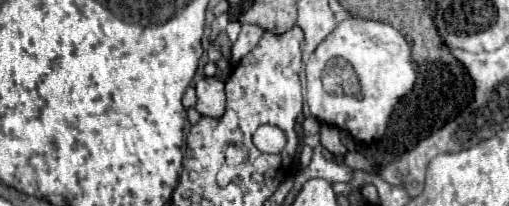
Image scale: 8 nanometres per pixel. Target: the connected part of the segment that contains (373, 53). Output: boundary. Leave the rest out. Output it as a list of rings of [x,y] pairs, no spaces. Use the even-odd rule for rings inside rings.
[[[346,19],[316,47],[306,63],[306,101],[312,117],[346,129],[356,141],[376,141],[386,133],[388,121],[400,99],[412,91],[418,71],[412,63],[412,43],[388,23]],[[350,75],[356,77],[350,81]]]

